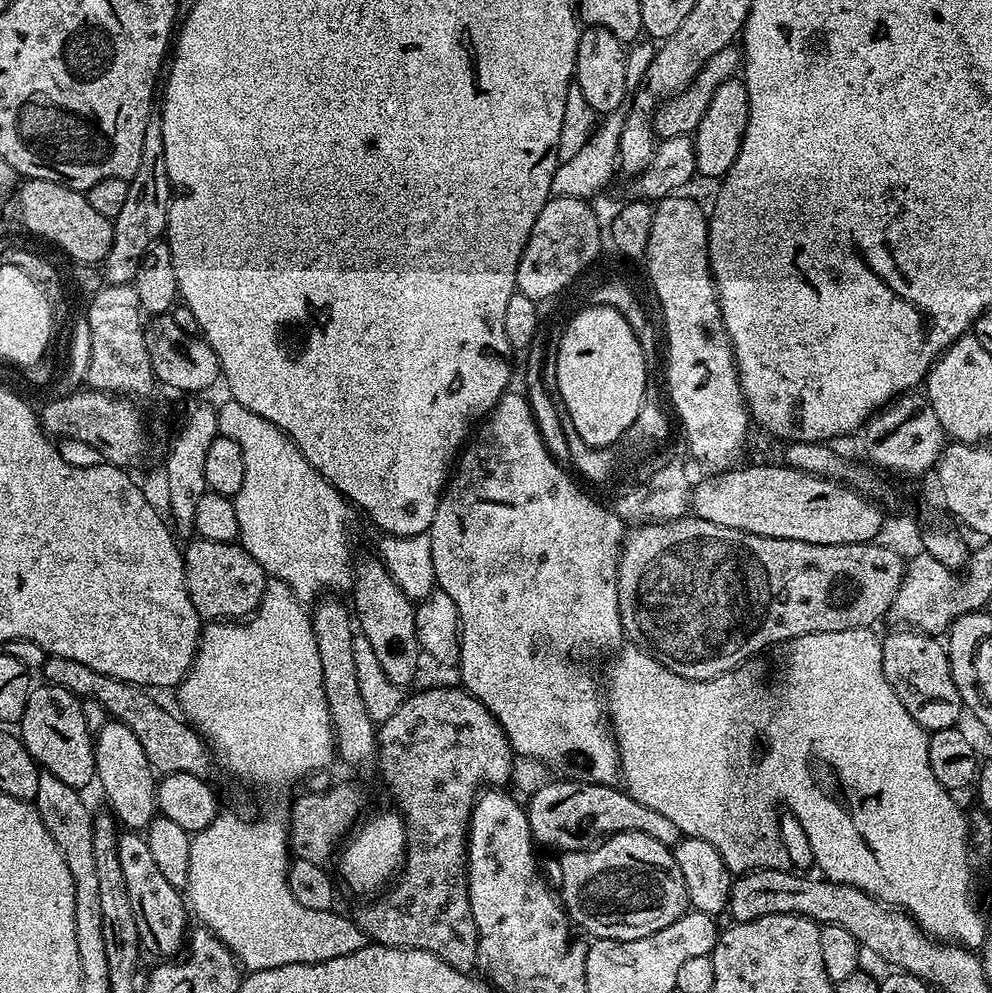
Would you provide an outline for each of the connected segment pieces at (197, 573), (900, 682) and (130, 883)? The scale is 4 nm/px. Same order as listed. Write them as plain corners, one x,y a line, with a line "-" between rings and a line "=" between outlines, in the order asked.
193,539
189,548
183,549
184,554
184,585
188,588
190,602
194,602
194,610
208,622
232,622
237,618
247,618
260,606
264,593
266,573
254,558
239,543
214,542
213,540
=
896,631
900,632
883,637
882,670
886,674
886,682
894,686
898,702
906,706
910,718
914,718
914,722
918,722
918,726
922,726
929,734
943,728
957,727
961,723
960,712
962,716
964,703
950,674
947,647
937,637
929,636
926,632
=
128,830
117,839
118,862
122,862
122,875
126,878
126,890
130,890
130,906
134,909
134,922
138,922
138,938
143,951
157,952
160,958
176,958
181,955
190,932
190,909
181,889
170,886
162,870
150,854
147,839
139,831

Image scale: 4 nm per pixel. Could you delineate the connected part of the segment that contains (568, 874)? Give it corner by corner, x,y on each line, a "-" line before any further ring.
619,832
601,839
591,848
583,848
580,852
566,852
559,858
559,899
569,921
577,929
585,928
590,934
589,937
602,940
646,938
646,934
654,934
662,930
662,926
670,926
670,922
683,916
689,907
686,882
682,882
682,870
678,870
678,862
672,856
672,848
658,842
658,838
650,838
650,834

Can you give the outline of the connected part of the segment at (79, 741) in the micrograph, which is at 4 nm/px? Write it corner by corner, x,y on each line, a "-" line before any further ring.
47,682
41,683
41,685
41,688
40,685
33,687
28,696
26,710
18,725
18,735
24,741
28,753
35,758
43,771
54,774
54,778
66,782
66,786
79,790
97,776
94,733
87,728
86,720
82,718
82,706
77,697
67,692
65,688
59,688

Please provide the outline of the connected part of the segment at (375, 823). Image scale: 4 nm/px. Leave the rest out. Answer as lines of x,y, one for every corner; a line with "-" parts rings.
391,811
380,812
377,816
370,817
368,821
365,819
343,841
342,847
339,849
340,876
344,879
345,886
354,895
364,896
360,898
368,898
379,893
404,866
404,848
408,845
408,835
404,829
404,818
399,811

